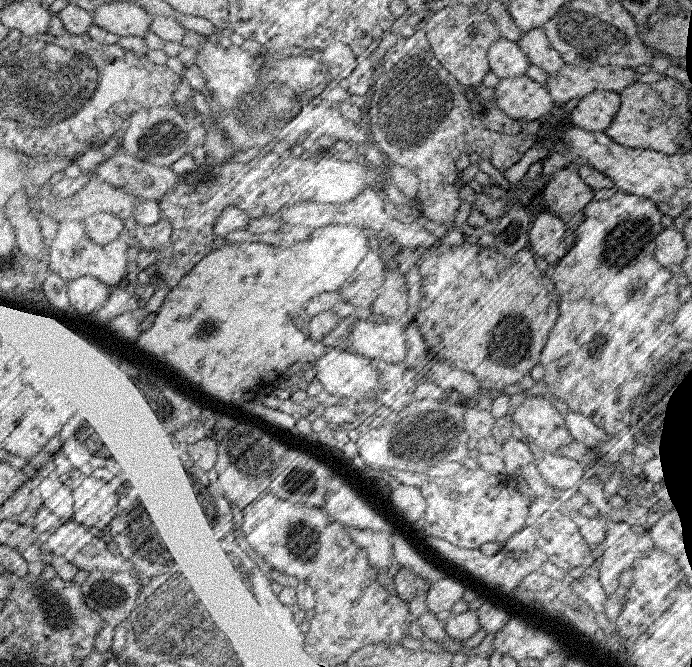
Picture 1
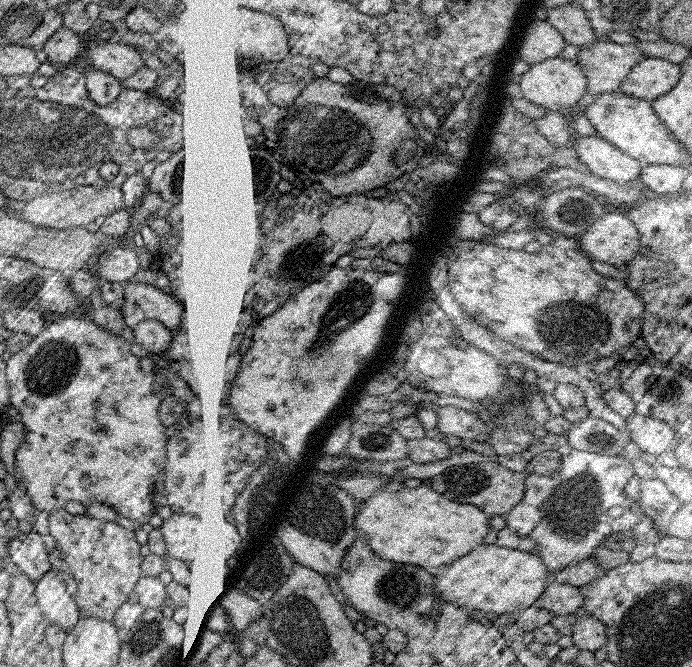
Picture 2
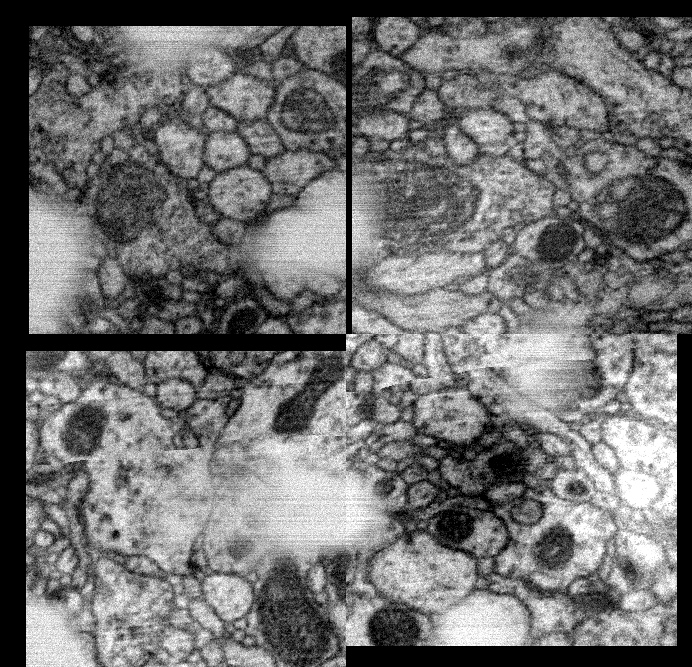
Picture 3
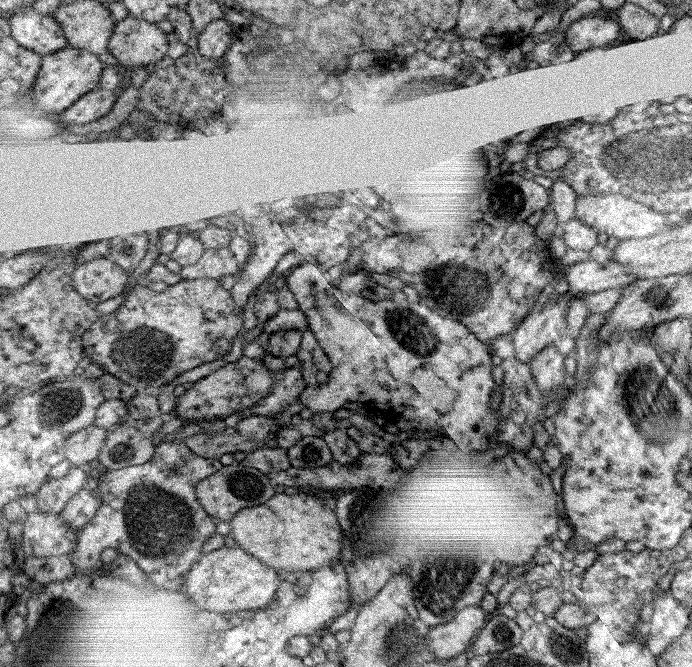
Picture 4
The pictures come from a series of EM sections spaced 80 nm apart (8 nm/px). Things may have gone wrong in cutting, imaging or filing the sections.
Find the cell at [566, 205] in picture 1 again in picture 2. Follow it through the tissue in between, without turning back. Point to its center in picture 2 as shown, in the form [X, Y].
[604, 161]

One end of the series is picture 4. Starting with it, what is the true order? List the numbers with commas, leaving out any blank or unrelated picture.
4, 2, 3, 1

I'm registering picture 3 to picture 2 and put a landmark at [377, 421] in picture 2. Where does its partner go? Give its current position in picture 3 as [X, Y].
[390, 467]

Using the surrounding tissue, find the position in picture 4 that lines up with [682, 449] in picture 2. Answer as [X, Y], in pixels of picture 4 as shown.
[46, 460]

